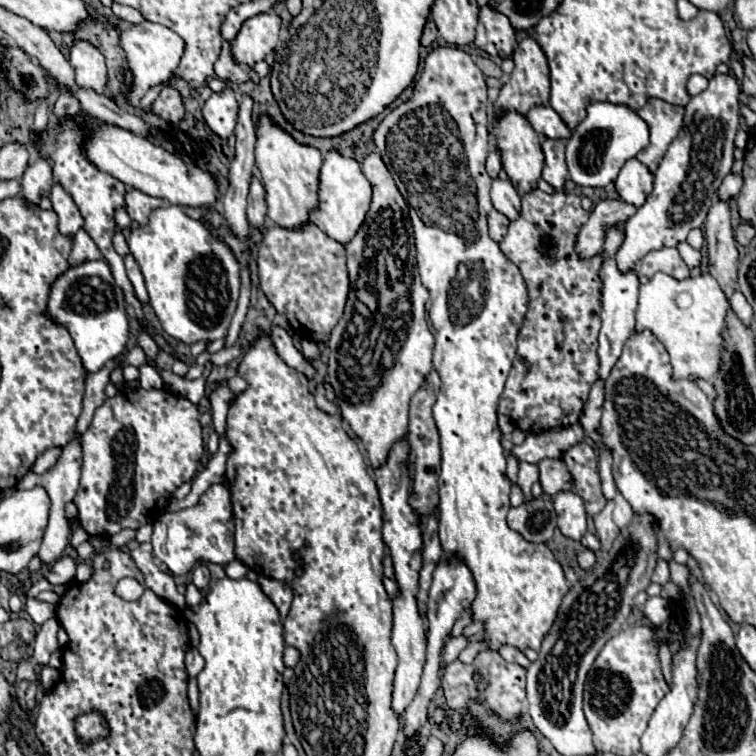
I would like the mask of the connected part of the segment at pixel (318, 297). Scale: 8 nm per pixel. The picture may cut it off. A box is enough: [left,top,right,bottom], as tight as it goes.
[256,222,350,344]

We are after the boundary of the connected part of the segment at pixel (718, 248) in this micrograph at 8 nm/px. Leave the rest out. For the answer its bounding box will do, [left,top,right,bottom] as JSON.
[704,200,738,296]

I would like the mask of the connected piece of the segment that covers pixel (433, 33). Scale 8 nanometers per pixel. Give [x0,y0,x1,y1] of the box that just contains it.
[422,18,438,46]

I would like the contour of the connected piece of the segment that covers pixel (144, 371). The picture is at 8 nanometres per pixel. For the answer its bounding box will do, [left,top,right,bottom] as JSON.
[140,366,164,390]

